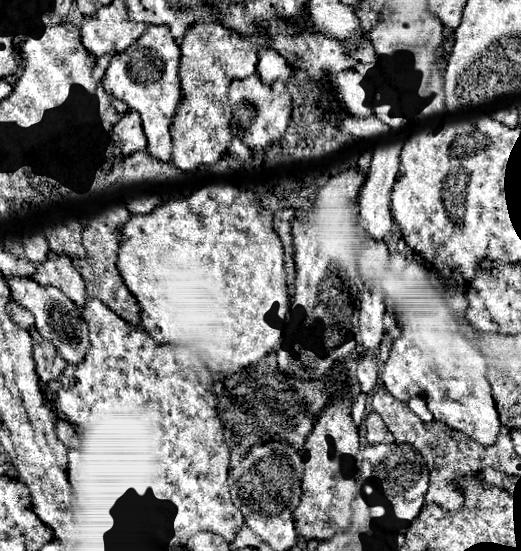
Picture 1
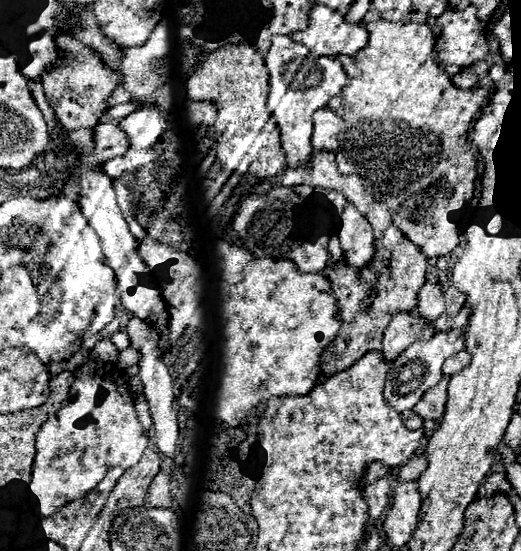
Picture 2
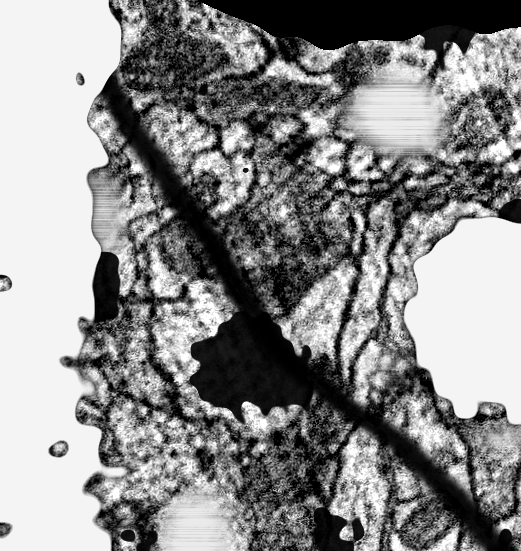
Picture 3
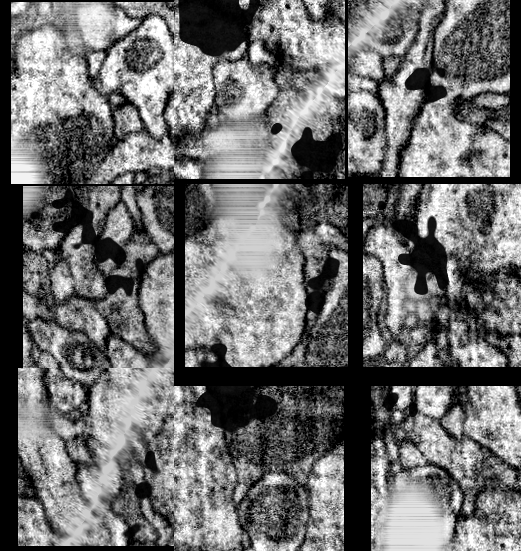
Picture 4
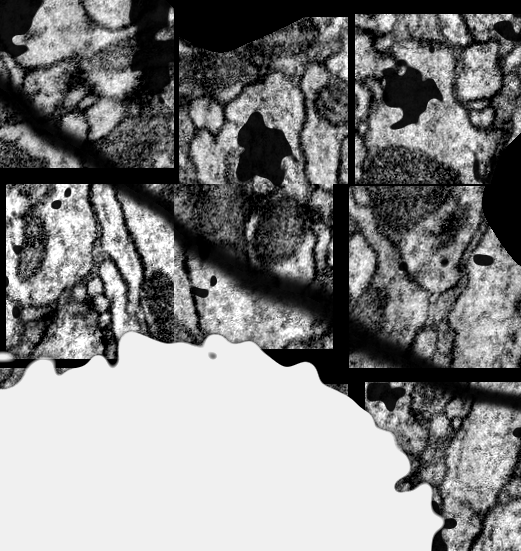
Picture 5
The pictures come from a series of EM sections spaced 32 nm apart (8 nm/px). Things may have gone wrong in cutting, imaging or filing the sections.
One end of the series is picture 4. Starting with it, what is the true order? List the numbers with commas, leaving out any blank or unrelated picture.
4, 1, 2, 3, 5

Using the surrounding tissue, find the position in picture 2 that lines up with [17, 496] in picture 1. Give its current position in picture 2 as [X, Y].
[478, 514]

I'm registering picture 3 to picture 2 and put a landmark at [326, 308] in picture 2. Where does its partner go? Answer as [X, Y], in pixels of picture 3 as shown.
[156, 338]

